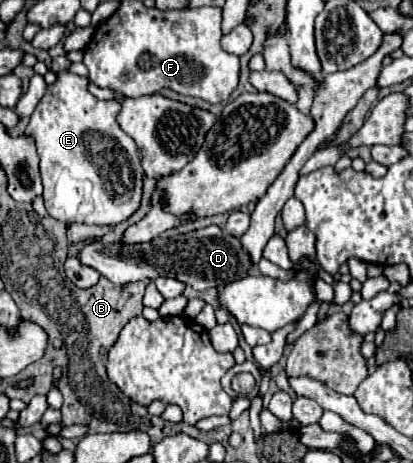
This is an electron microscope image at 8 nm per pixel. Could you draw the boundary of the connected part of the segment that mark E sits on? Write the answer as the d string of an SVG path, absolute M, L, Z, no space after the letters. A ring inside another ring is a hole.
M59 72L57 80L47 86L45 96L31 114L25 132L35 138L37 154L41 158L41 178L45 186L43 198L47 212L65 223L115 226L127 220L127 216L131 216L139 206L143 168L135 142L115 122L121 106L115 100L97 100L91 92L87 92L87 84L87 78L71 72Z

